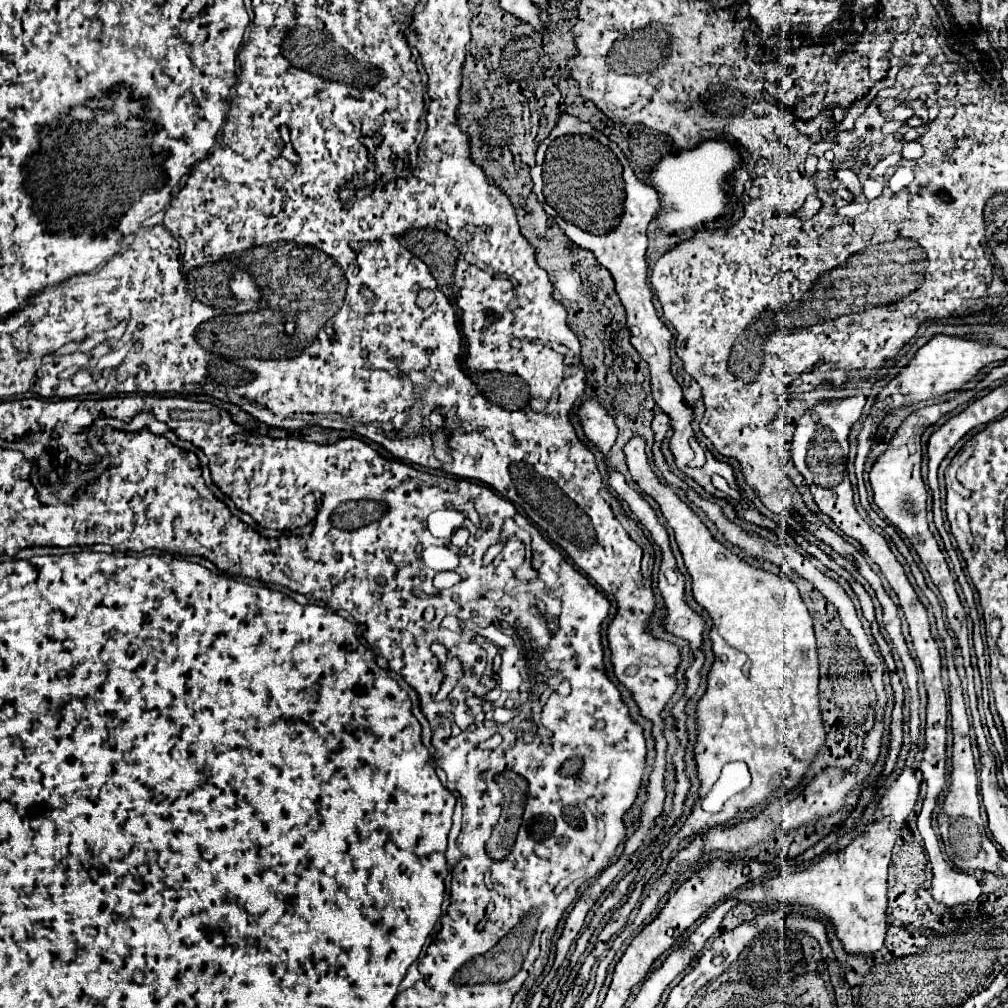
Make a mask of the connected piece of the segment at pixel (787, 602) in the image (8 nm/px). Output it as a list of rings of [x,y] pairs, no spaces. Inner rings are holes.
[[[632,438],[624,446],[628,470],[640,490],[658,502],[660,512],[674,528],[686,570],[692,576],[692,594],[696,602],[710,612],[714,622],[710,638],[716,662],[708,672],[708,690],[698,702],[698,738],[694,746],[698,778],[702,780],[702,786],[704,780],[712,784],[712,780],[720,778],[724,764],[742,760],[750,768],[752,784],[748,790],[730,800],[722,812],[706,813],[699,805],[694,806],[686,823],[662,850],[653,867],[635,884],[627,902],[613,913],[599,934],[593,951],[585,958],[578,974],[582,986],[588,984],[592,967],[607,951],[606,946],[613,934],[624,927],[630,912],[639,905],[644,886],[660,864],[670,860],[680,842],[693,832],[728,826],[734,816],[752,812],[758,804],[778,792],[790,794],[802,782],[826,742],[818,698],[818,656],[812,618],[798,594],[796,584],[780,574],[748,564],[744,558],[718,542],[696,512],[654,474],[644,448],[646,444],[642,438]]]

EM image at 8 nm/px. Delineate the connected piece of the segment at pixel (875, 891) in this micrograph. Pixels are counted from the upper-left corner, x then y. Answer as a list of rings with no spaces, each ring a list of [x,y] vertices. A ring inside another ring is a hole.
[[[912,696],[910,706],[910,738],[912,748],[906,766],[902,768],[898,780],[886,790],[882,796],[878,810],[870,818],[866,832],[858,836],[852,844],[844,850],[828,854],[818,864],[810,868],[800,868],[780,872],[770,880],[770,892],[766,902],[789,902],[790,904],[814,910],[824,920],[834,926],[838,940],[844,946],[846,954],[864,954],[872,956],[884,946],[886,930],[888,930],[888,864],[892,856],[892,848],[912,812],[916,812],[920,804],[920,788],[918,780],[912,770],[914,756],[918,752],[918,738],[920,738],[920,718],[918,718],[918,696]]]

